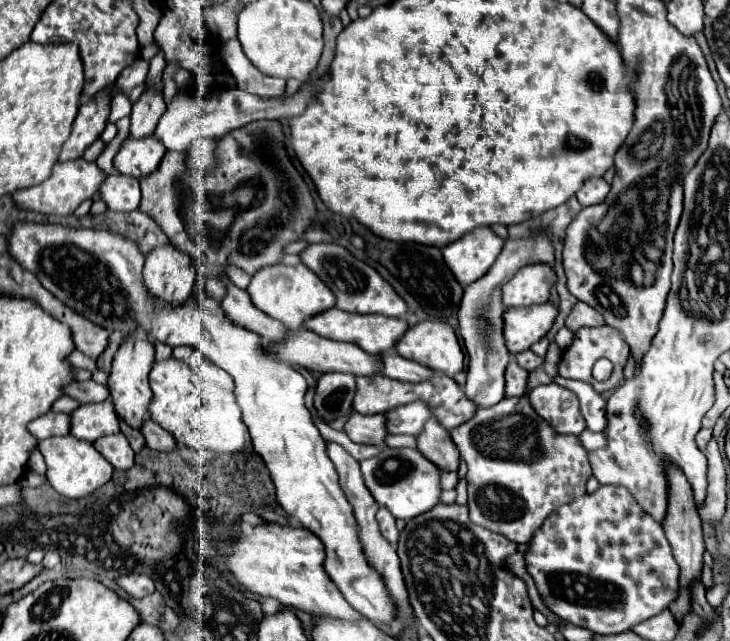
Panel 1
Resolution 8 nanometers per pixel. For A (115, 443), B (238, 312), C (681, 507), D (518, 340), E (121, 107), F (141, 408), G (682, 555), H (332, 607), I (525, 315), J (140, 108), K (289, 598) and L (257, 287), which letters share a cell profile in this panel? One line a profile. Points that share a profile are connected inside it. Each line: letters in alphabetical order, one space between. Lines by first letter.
A
B
C G
D I
E
F
H K
J
L

